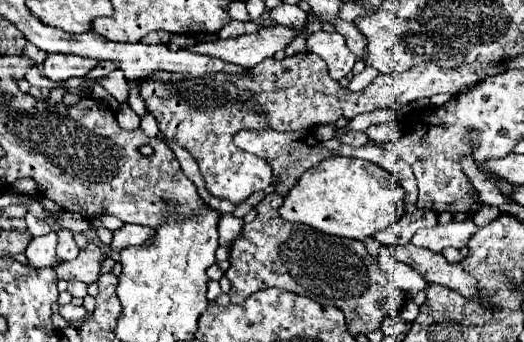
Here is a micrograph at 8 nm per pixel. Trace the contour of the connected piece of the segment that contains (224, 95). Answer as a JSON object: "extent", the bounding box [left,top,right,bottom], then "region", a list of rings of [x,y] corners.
{"extent":[137,53,501,207],"region":[[[299,53],[293,57],[285,57],[285,59],[267,57],[265,61],[255,65],[251,71],[245,71],[243,75],[215,73],[215,77],[211,77],[211,75],[189,77],[187,73],[173,71],[169,81],[149,77],[149,79],[139,81],[137,85],[139,85],[139,95],[147,105],[147,111],[157,119],[161,137],[167,141],[173,141],[179,147],[183,147],[185,151],[189,151],[189,155],[199,163],[205,187],[213,197],[227,199],[235,207],[239,207],[253,193],[259,193],[273,183],[273,171],[271,171],[271,165],[267,165],[261,157],[251,155],[251,153],[239,149],[237,145],[233,145],[233,137],[237,131],[261,129],[261,127],[263,129],[277,129],[281,133],[301,131],[301,129],[309,129],[309,127],[315,127],[321,123],[335,123],[341,117],[353,119],[359,113],[367,113],[367,111],[373,111],[379,107],[409,103],[409,101],[417,101],[421,97],[433,97],[437,93],[457,95],[461,91],[473,89],[473,85],[477,85],[481,79],[485,79],[487,73],[495,75],[499,71],[501,71],[499,65],[475,65],[475,67],[473,65],[459,65],[457,69],[441,69],[439,65],[419,65],[419,67],[413,67],[404,73],[379,74],[371,85],[367,85],[363,91],[355,93],[355,91],[343,87],[339,81],[329,77],[329,73],[325,69],[325,61],[319,55]]]}

